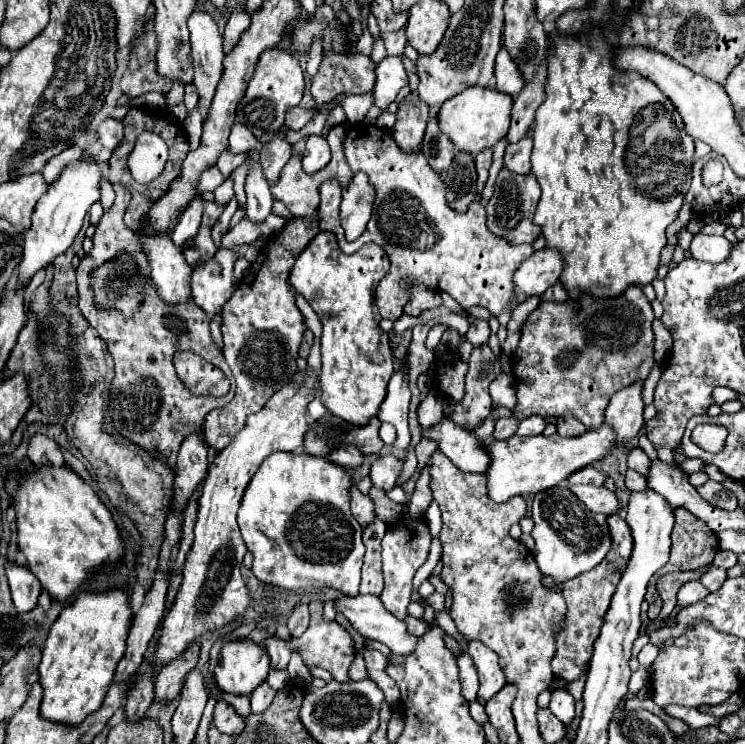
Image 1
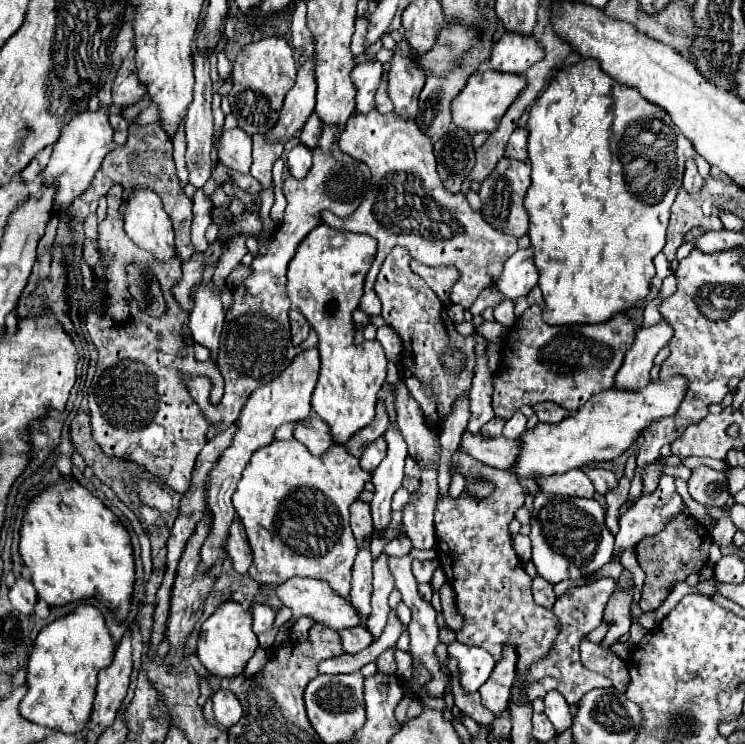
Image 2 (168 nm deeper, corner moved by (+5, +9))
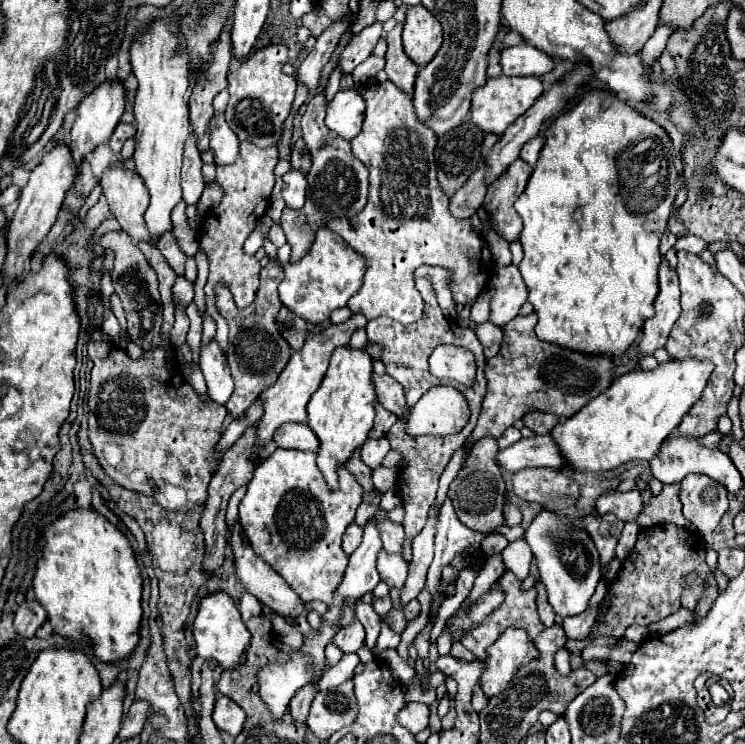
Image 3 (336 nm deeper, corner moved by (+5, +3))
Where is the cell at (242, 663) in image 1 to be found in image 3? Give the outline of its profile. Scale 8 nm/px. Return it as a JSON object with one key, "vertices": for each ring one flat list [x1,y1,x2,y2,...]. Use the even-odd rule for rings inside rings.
{"vertices":[[216,592,206,596,200,602,198,616,194,620,194,640,196,640,196,654,204,660,214,660,220,664,222,670,236,670,246,662,246,648,250,646,250,632,242,622,240,610,236,608,234,600,224,594]]}

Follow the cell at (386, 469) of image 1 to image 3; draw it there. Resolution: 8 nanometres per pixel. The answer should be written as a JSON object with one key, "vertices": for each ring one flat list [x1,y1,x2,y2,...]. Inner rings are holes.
{"vertices":[[380,438,380,440,376,440,376,442,368,440,368,442,364,442,364,446,362,446,362,462,364,462,370,470,376,470,376,468,382,466,382,460,384,460,384,456,388,454,388,450,390,450,390,444,388,444,386,438]]}

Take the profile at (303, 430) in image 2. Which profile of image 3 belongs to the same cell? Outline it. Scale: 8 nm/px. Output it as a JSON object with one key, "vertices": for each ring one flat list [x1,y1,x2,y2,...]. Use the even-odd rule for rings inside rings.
{"vertices":[[286,424,276,430,276,444,280,448,292,448,292,450,310,450,316,452,320,442,316,434,310,430,308,424]]}

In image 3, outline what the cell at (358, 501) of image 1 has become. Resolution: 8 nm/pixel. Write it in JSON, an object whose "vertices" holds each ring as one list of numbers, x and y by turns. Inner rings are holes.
{"vertices":[[352,522,348,528,346,528,346,532,344,532,344,540,342,540,342,548,344,548,344,552,346,554,352,554,358,546,360,546,360,542,362,542,362,526,360,524,356,524,356,522]]}

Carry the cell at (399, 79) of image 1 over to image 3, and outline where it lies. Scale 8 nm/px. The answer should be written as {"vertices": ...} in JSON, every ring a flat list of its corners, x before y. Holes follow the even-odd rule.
{"vertices":[[356,86,340,90,328,104,326,124,342,138,352,140,362,130,366,100]]}

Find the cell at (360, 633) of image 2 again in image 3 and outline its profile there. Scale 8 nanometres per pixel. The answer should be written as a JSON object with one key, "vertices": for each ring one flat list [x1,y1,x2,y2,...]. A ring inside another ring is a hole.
{"vertices":[[354,620,350,626,346,626,346,628,342,628,342,630,336,632,336,636,334,636,332,642,344,654,348,654,348,652,358,652,362,648,362,644,364,644,364,638,366,638,366,634,364,634,362,624,358,620]]}

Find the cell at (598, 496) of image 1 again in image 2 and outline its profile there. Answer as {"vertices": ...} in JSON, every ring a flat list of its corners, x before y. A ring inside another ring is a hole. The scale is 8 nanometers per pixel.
{"vertices":[[570,470,566,474,556,476,534,476,534,482,540,490,558,496,578,496,578,498,592,498,594,486,590,478,582,470]]}

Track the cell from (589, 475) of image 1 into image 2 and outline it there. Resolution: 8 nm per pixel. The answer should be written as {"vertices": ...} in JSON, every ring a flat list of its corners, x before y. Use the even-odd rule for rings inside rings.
{"vertices":[[582,468,582,470,586,472,586,476,596,486,598,496,604,496,606,492,610,492,612,488,618,486,618,480,616,480,614,472,610,472,610,470,604,470,604,468]]}

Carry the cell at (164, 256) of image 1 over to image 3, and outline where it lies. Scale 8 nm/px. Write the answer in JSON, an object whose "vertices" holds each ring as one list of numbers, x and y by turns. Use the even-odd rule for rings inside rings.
{"vertices":[[116,162,102,174,102,190,108,198,110,212,132,240,156,242,144,220,150,194,138,174,126,170,122,162]]}

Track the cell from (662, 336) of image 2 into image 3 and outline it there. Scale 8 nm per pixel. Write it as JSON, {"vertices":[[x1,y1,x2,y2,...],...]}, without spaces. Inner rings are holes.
{"vertices":[[662,258,660,264,660,294,654,302,654,316,644,322,642,328,642,340,638,342,638,358,652,356,658,348,662,348,668,340,668,334,674,326,674,322,680,316,680,288,678,288,678,276,668,266,668,260]]}

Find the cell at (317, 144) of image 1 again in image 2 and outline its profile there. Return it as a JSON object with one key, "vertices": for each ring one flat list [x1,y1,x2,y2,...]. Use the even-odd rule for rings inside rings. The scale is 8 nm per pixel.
{"vertices":[[298,144,288,154,288,172,292,178,302,180,312,166,312,150,308,150,304,144]]}

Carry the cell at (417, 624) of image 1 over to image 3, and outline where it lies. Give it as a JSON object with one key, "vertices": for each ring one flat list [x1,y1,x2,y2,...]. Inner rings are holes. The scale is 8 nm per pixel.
{"vertices":[[318,678,316,682,310,682,308,686,302,686,302,688,296,692,296,696,290,700,290,712,292,712,292,716,294,716,298,722,304,722,306,716,308,716,312,698,314,698,316,692,318,692,318,682,320,682,320,678]]}

